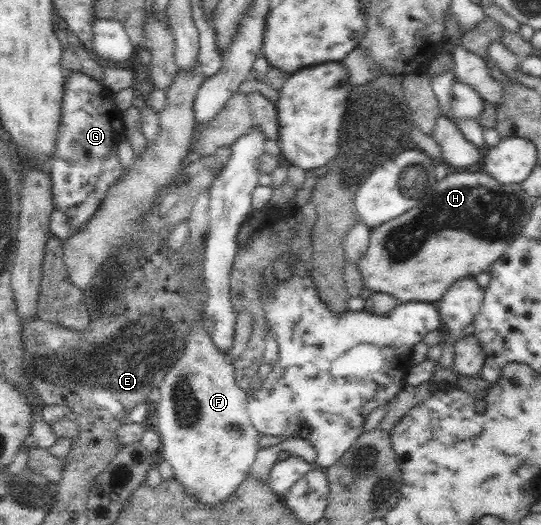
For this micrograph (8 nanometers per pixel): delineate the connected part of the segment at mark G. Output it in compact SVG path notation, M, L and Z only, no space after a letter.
M66 71L66 77L59 137L49 160L48 173L53 204L68 217L74 232L92 219L106 198L107 188L120 181L126 168L116 154L124 135L118 126L121 112L114 103L114 93L83 72Z

